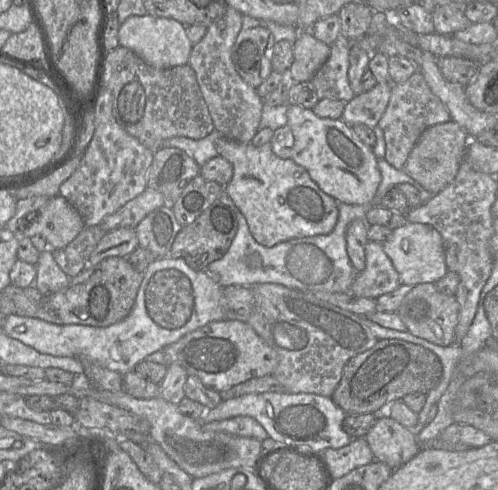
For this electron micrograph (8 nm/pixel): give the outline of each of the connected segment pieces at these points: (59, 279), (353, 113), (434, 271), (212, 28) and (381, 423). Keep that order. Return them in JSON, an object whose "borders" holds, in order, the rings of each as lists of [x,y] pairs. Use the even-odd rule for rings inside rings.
{"borders":[[[[47,249],[40,252],[36,264],[36,280],[34,286],[43,295],[50,295],[68,287],[71,283],[69,278],[58,266],[53,258],[53,250]]],[[[377,83],[372,90],[355,95],[346,103],[342,119],[348,125],[363,124],[374,129],[386,110],[392,85],[392,83]]],[[[407,222],[394,229],[389,240],[382,246],[398,272],[401,285],[435,283],[448,272],[443,239],[440,233],[430,225]]],[[[227,5],[224,15],[209,25],[205,36],[193,45],[188,65],[196,74],[215,130],[229,140],[250,143],[259,131],[263,99],[242,79],[232,62],[232,47],[242,29],[242,17],[242,13]]],[[[379,415],[365,439],[377,461],[398,469],[420,451],[420,443],[411,429],[387,415]]]]}

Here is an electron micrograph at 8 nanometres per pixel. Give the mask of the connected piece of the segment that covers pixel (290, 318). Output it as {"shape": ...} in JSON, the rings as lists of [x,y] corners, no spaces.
{"shape":[[[274,283],[243,287],[250,287],[254,295],[254,305],[247,323],[277,352],[278,365],[271,375],[282,384],[285,392],[312,393],[331,397],[342,377],[346,363],[378,342],[364,323],[362,316],[318,300],[312,293],[303,293]]]}

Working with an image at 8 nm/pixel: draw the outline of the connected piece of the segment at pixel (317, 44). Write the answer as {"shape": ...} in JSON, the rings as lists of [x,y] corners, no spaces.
{"shape":[[[300,31],[293,50],[294,61],[287,78],[295,83],[311,81],[331,53],[330,46],[316,39],[310,31]]]}

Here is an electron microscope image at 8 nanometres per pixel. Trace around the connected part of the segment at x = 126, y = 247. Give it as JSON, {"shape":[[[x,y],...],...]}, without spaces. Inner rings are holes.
{"shape":[[[119,228],[105,233],[88,259],[88,266],[95,266],[109,257],[127,258],[137,247],[135,229]]]}

